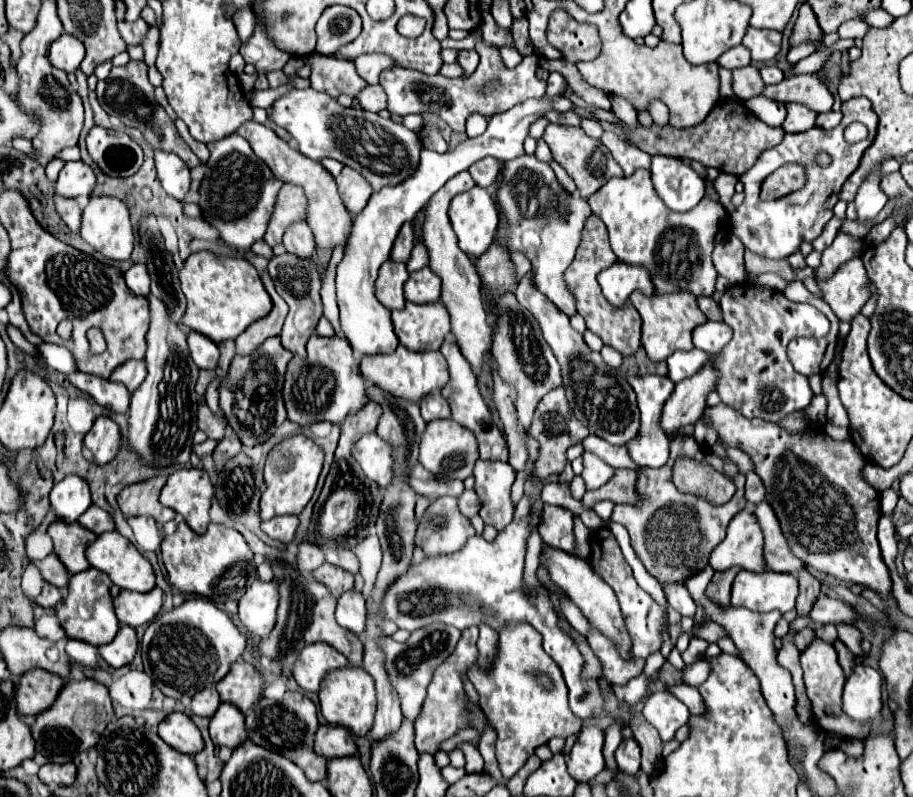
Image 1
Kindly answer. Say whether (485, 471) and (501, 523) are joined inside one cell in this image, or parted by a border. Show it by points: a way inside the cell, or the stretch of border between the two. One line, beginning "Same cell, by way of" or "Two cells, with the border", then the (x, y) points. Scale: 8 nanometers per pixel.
Same cell, by way of (496, 482)

